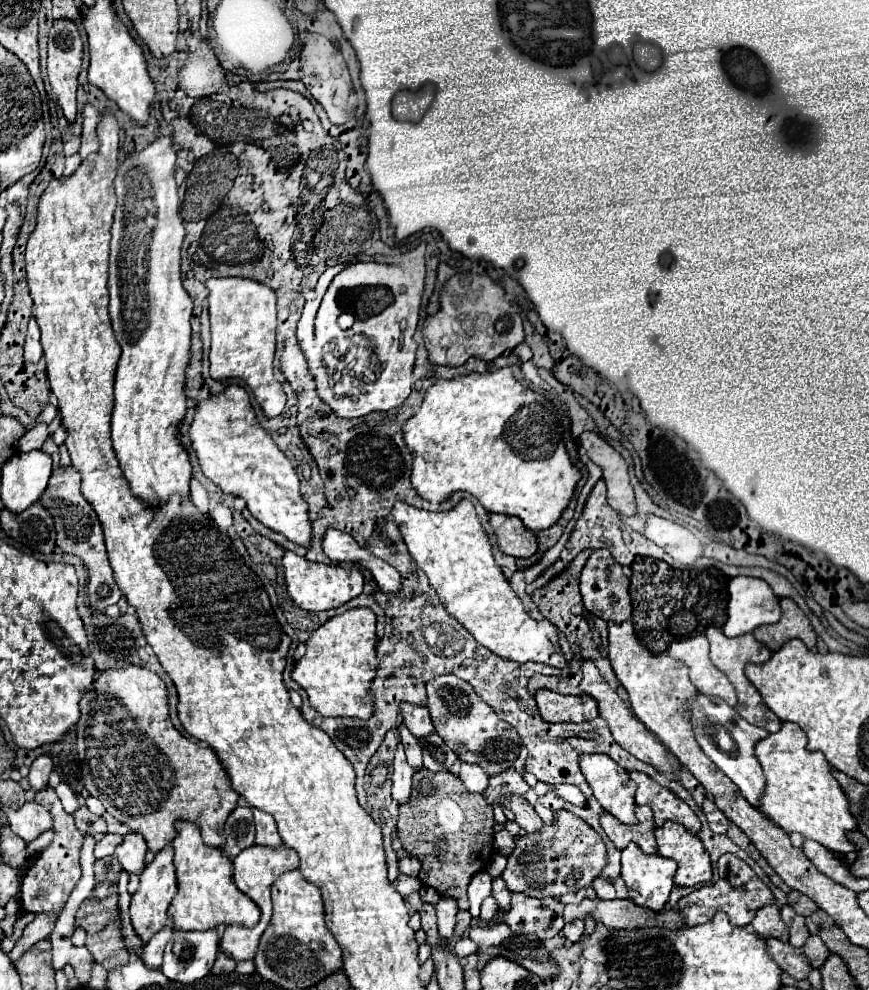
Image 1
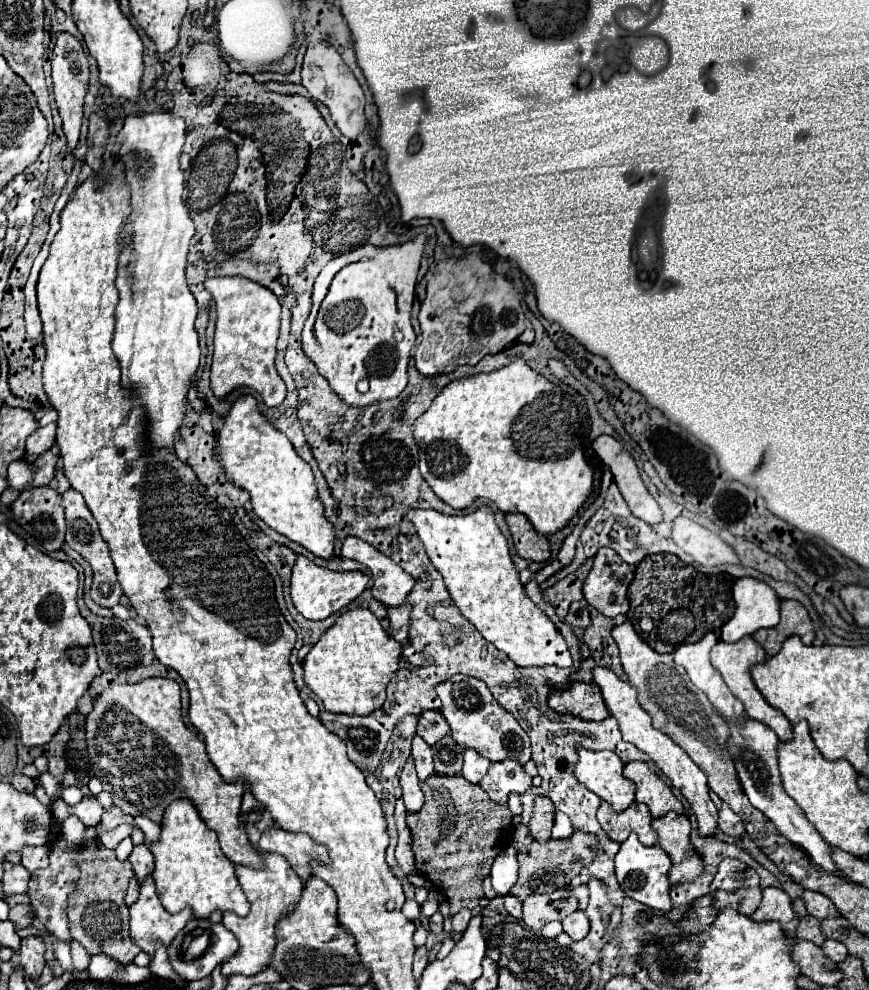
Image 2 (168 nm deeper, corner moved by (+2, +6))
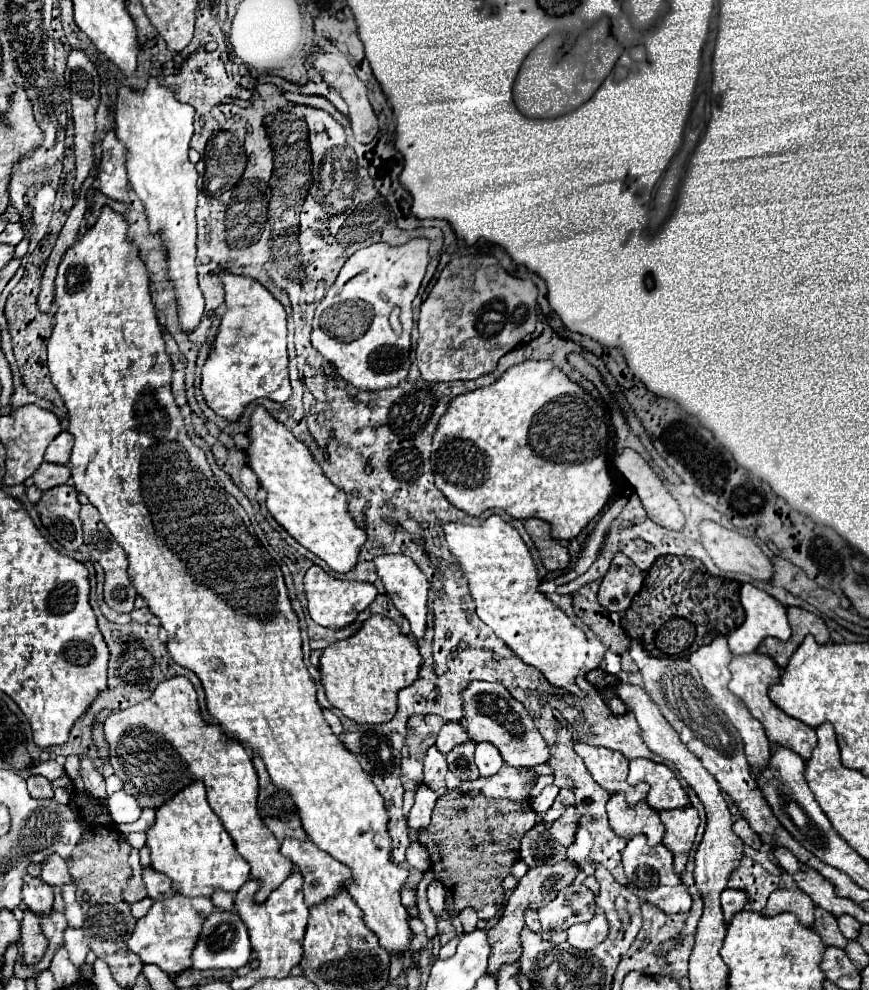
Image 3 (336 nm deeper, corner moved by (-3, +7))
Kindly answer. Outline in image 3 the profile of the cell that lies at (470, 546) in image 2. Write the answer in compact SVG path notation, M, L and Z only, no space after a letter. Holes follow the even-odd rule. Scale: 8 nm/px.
M496 514L476 526L444 524L442 530L450 552L456 556L468 578L480 620L488 624L526 664L538 668L552 686L582 698L574 680L588 656L586 634L538 590L540 576L520 534Z

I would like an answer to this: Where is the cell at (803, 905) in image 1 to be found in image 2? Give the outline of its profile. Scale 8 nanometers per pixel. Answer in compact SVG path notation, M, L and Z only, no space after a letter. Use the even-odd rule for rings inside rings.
M803 891L803 897L801 899L805 901L805 907L809 909L809 913L813 917L817 917L817 919L837 917L839 915L837 909L835 909L835 905L825 895L821 895L817 891Z

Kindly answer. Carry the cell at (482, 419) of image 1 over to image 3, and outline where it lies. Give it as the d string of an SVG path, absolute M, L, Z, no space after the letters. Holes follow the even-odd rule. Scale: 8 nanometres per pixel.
M528 360L518 366L512 366L510 370L504 372L504 376L486 388L478 388L474 392L460 394L458 398L452 400L448 412L442 416L438 430L434 434L434 446L432 446L432 470L436 472L436 486L444 492L444 496L462 512L470 516L480 516L482 512L490 508L500 508L512 518L540 518L552 524L552 536L554 540L572 540L576 538L586 524L606 506L614 492L614 484L610 480L608 472L608 460L610 460L610 426L608 426L608 414L606 410L592 398L590 392L586 392L580 384L572 382L560 368L554 366L552 360L546 362L536 362Z

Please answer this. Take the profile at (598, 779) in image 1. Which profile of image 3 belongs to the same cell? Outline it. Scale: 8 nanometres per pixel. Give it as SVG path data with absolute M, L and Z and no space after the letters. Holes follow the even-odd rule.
M578 742L576 754L584 760L592 778L602 788L606 788L610 794L624 792L628 804L636 804L638 800L646 798L648 784L630 786L626 782L626 778L628 778L628 758L622 756L622 752L614 752L614 750L608 750L608 748Z

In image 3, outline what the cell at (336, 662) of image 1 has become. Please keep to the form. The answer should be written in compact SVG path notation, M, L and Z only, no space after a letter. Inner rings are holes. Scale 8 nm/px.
M374 614L360 632L328 646L320 658L320 674L326 698L346 718L362 724L384 724L396 714L398 692L418 680L422 656L416 640L400 632L400 626L384 614Z

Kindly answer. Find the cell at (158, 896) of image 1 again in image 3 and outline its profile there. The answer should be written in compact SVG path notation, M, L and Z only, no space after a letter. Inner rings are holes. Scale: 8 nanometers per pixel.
M176 894L172 898L156 902L148 914L136 922L136 928L128 940L128 948L142 960L142 964L156 964L166 974L180 974L188 968L192 968L192 950L198 942L198 932L202 930L202 924L206 916L214 912L212 900L206 900L204 896L189 898Z

